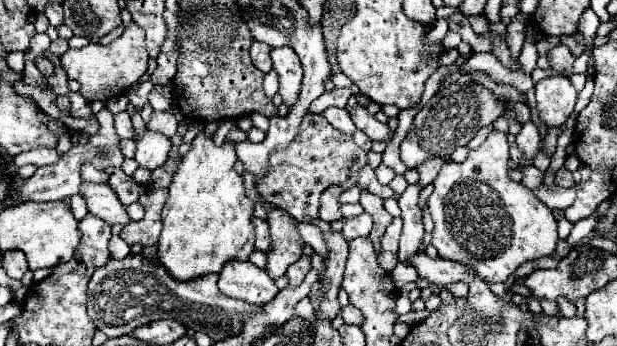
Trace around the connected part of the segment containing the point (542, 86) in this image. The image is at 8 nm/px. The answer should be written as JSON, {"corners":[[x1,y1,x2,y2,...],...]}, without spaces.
{"corners":[[565,75,541,79,537,85,537,111,545,125,561,127,573,113,577,93]]}

